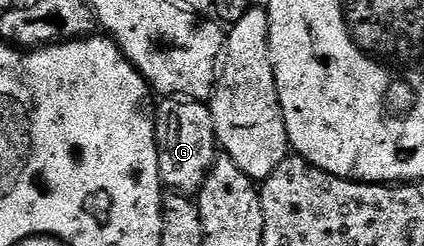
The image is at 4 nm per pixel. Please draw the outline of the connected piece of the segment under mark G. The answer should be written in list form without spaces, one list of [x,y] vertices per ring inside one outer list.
[[[166,98],[154,110],[154,133],[163,185],[169,191],[197,193],[218,157],[218,143],[209,107],[201,101]]]

